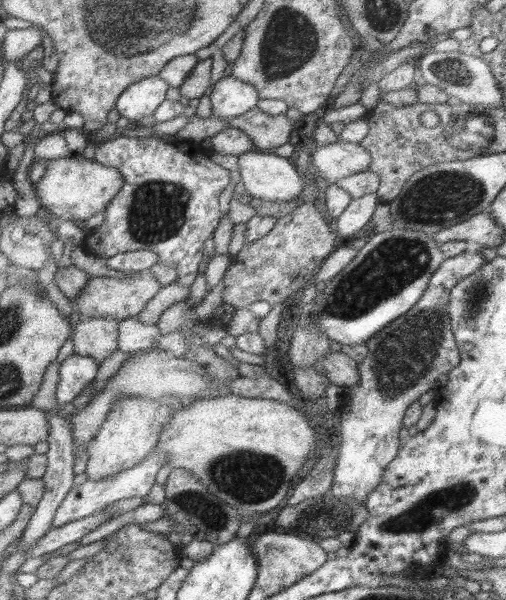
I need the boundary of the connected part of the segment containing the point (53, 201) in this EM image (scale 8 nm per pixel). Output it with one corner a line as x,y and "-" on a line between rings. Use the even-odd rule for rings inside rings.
81,154
46,160
45,174
32,185
39,206
61,220
87,220
90,216
103,212
109,201
123,184
123,177
115,168
89,160

